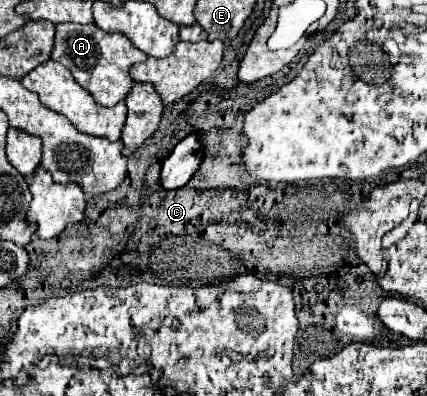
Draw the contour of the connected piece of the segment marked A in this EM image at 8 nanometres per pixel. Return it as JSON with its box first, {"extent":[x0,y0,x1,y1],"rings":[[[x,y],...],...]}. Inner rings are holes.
{"extent":[51,23,149,107],"rings":[[[65,23],[65,25],[57,25],[55,49],[51,59],[65,65],[71,71],[71,75],[77,79],[77,83],[85,87],[99,105],[113,107],[119,101],[123,101],[131,91],[131,77],[129,77],[131,65],[141,63],[147,57],[149,57],[147,53],[137,49],[121,33],[107,33],[97,25]]]}

